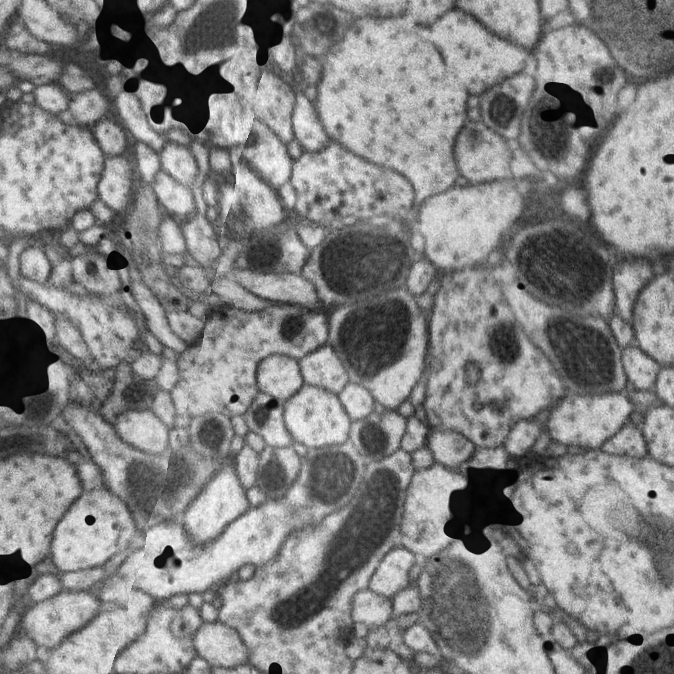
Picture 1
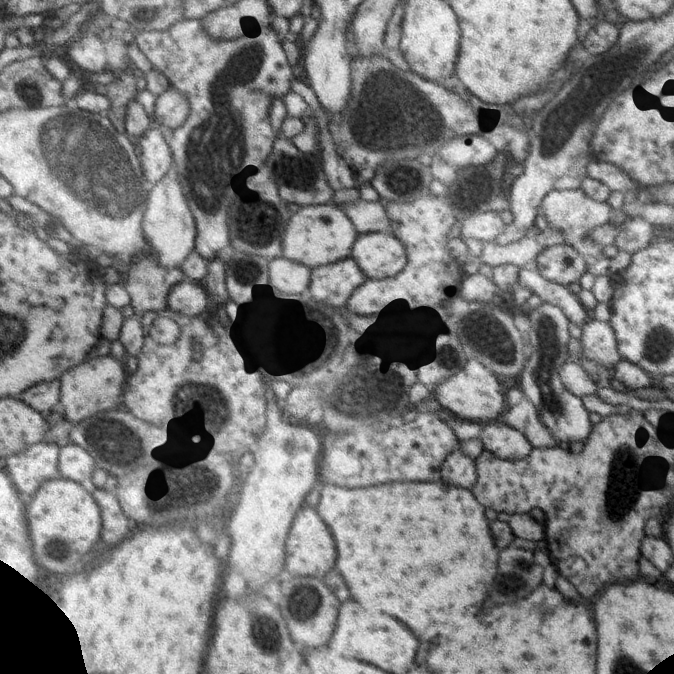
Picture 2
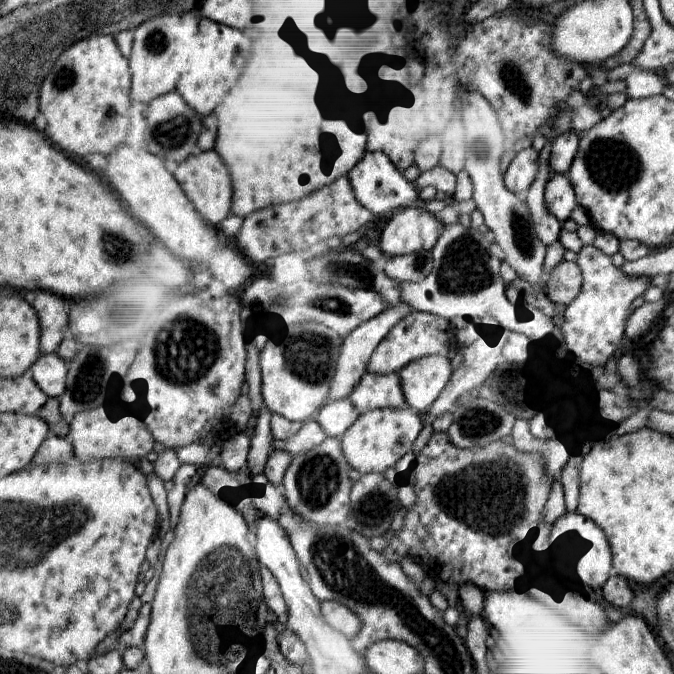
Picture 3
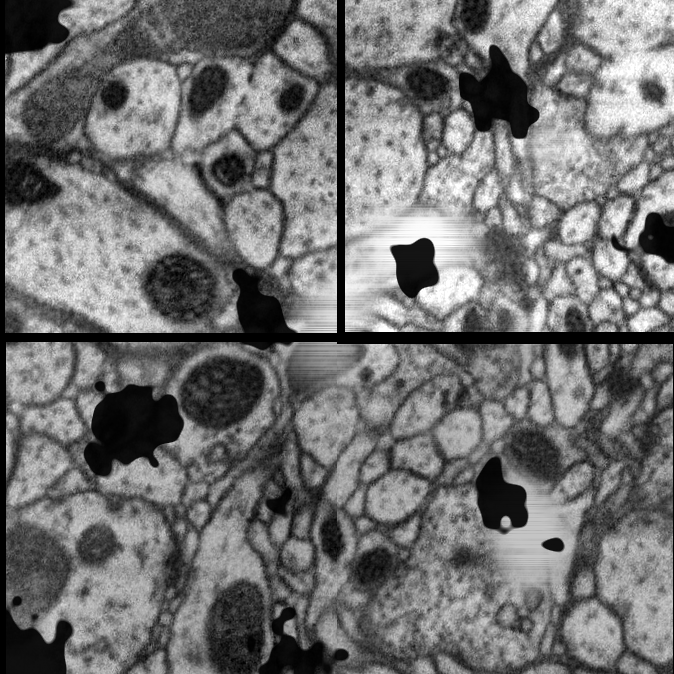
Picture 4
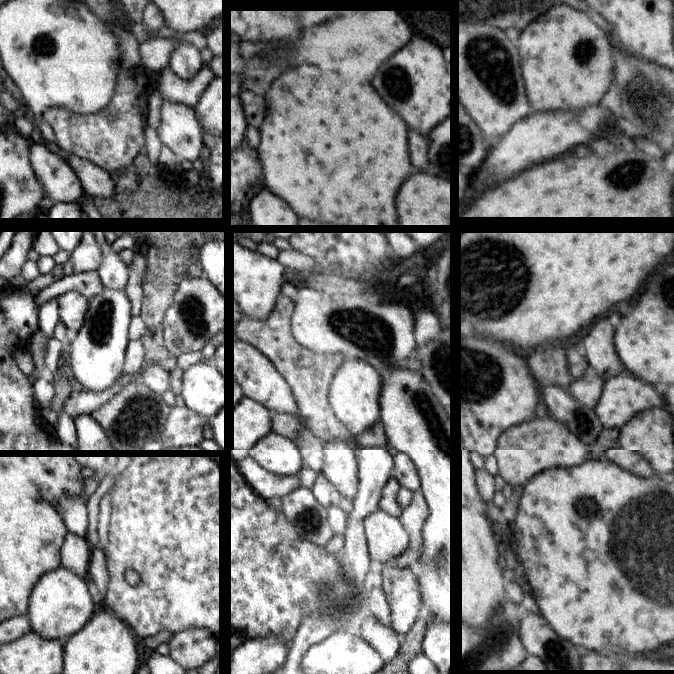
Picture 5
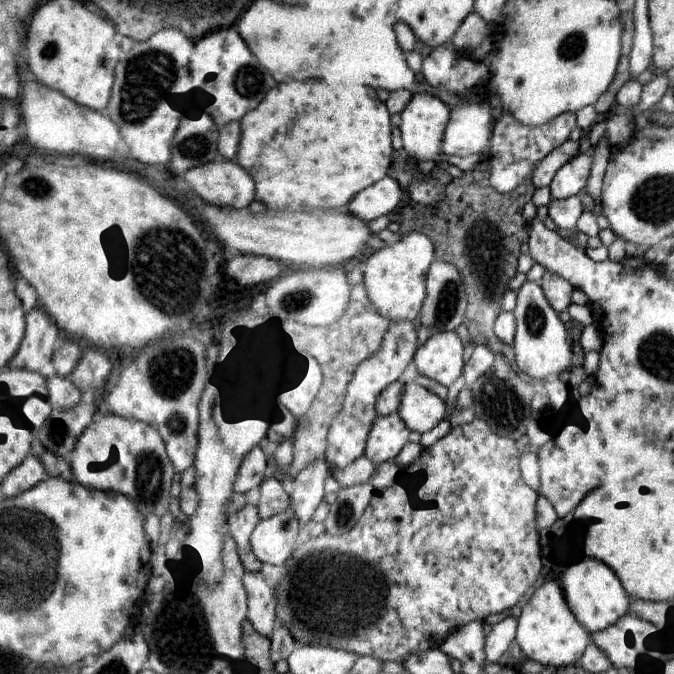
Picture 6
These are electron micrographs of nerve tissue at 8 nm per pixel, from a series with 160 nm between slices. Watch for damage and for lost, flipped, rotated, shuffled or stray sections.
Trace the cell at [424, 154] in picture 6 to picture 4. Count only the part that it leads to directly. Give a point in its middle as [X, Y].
[457, 132]

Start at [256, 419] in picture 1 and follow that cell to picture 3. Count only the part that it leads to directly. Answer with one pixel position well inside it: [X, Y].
[478, 360]

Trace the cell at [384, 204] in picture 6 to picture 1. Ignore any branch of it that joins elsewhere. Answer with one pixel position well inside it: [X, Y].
[309, 133]

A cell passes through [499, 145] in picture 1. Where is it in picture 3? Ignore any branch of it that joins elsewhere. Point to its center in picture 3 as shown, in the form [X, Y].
[202, 178]

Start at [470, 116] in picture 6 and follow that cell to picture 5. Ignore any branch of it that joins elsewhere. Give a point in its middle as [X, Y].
[179, 129]

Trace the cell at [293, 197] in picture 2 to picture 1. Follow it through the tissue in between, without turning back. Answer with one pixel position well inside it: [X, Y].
[278, 470]

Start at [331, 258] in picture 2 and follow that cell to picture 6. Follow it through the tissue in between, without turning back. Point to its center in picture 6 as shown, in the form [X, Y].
[385, 437]

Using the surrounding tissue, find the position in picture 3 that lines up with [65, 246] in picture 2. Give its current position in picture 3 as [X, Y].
[157, 561]

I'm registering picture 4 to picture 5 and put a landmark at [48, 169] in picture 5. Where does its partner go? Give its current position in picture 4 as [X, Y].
[633, 216]

